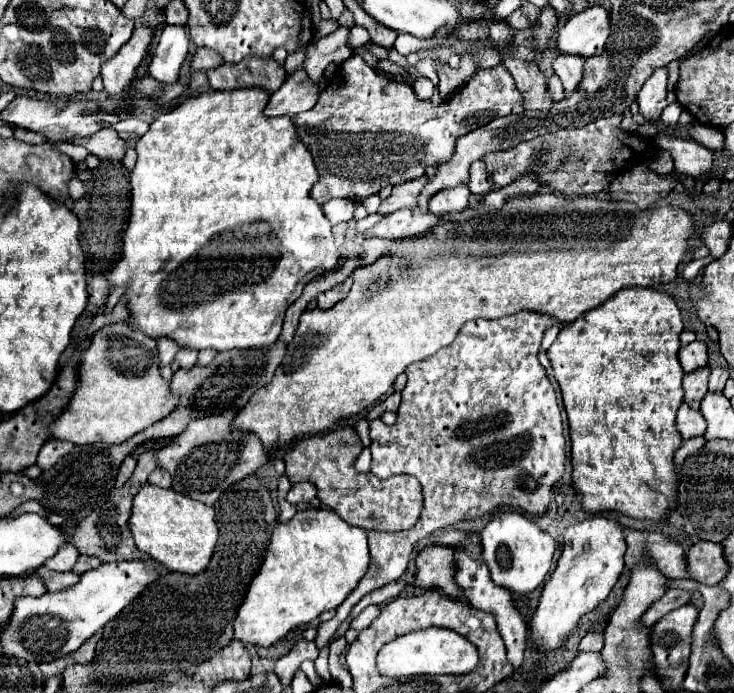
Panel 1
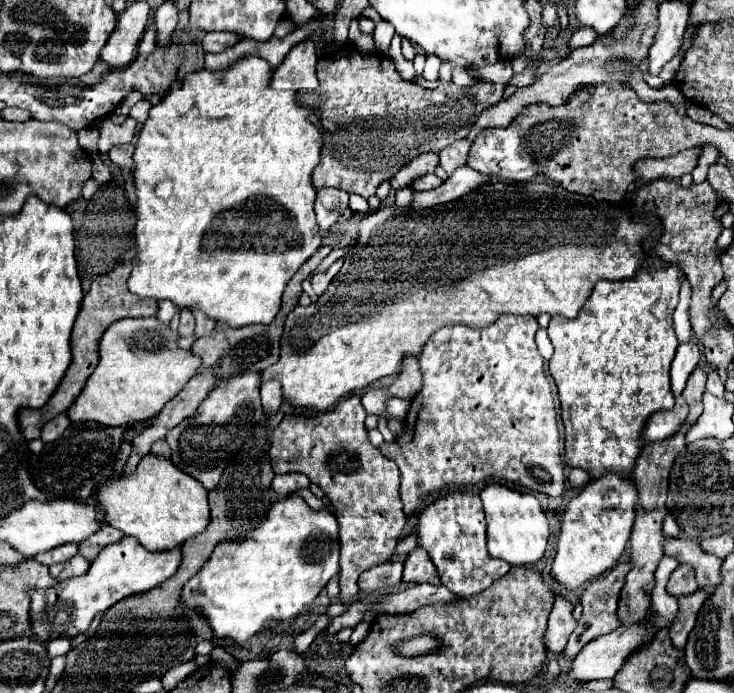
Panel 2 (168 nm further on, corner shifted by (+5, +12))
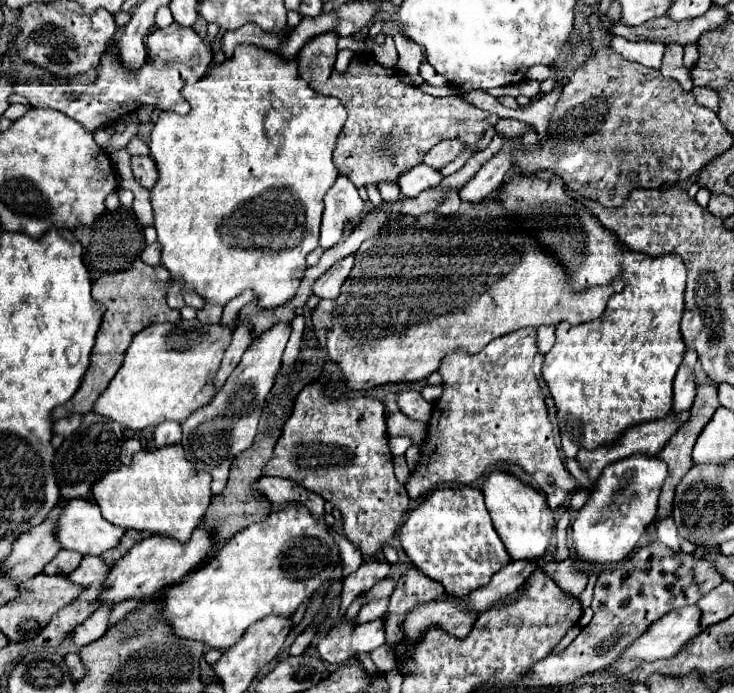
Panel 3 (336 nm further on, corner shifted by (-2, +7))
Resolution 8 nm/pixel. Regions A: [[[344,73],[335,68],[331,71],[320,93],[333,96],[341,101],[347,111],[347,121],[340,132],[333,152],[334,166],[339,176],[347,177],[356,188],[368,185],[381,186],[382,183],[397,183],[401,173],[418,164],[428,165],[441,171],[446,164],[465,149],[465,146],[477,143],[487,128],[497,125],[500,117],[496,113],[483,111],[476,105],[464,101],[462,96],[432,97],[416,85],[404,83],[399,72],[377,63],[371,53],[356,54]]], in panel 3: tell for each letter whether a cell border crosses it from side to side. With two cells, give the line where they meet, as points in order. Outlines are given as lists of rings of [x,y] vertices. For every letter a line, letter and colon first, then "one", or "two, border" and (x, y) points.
A: two, border (465, 145), (457, 139), (440, 140), (422, 157), (421, 163)

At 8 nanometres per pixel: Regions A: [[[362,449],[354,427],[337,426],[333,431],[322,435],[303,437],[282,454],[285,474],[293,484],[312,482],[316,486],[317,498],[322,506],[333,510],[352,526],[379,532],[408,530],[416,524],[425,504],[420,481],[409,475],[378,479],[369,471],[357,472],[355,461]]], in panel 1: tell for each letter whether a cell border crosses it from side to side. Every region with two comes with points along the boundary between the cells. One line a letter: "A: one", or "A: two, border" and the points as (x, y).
A: one

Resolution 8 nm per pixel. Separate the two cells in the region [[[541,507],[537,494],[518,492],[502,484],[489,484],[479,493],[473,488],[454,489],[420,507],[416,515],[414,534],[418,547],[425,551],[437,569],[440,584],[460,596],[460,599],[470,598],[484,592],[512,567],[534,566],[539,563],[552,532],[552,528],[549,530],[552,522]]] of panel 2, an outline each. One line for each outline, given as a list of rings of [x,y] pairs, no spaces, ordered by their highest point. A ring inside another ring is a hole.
[[[497,483],[489,484],[479,493],[486,516],[489,555],[509,563],[511,567],[534,566],[539,563],[552,532],[552,528],[549,530],[552,522],[541,508],[537,494],[518,492]]]
[[[473,488],[445,492],[440,498],[422,505],[416,519],[414,534],[418,547],[433,562],[440,584],[460,596],[460,599],[484,592],[511,570],[509,563],[489,555],[486,516],[480,493]]]

